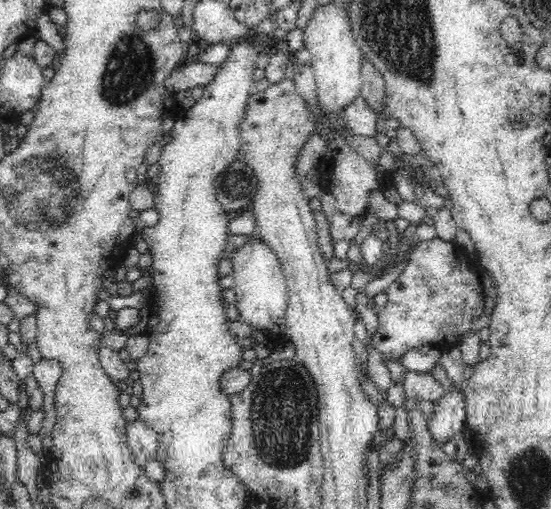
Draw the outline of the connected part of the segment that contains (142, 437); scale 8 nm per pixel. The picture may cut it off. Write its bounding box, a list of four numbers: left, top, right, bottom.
[126,421,158,467]

